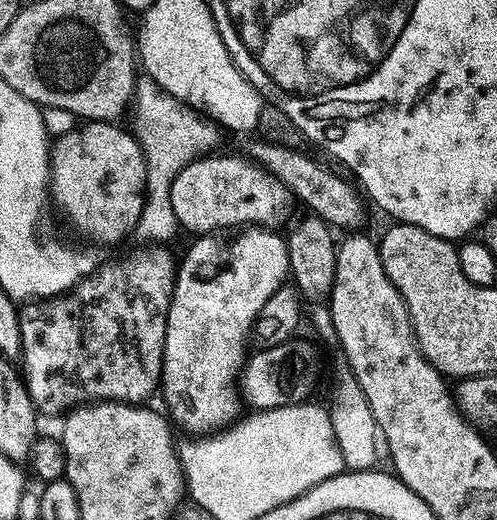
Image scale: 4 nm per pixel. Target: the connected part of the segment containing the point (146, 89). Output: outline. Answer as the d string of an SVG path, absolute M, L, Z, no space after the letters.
M147 73L137 76L134 88L134 125L130 127L143 153L146 165L145 200L135 234L152 245L164 245L181 230L178 217L174 217L174 205L169 201L171 185L188 163L209 154L220 141L219 126L188 104L161 90Z

